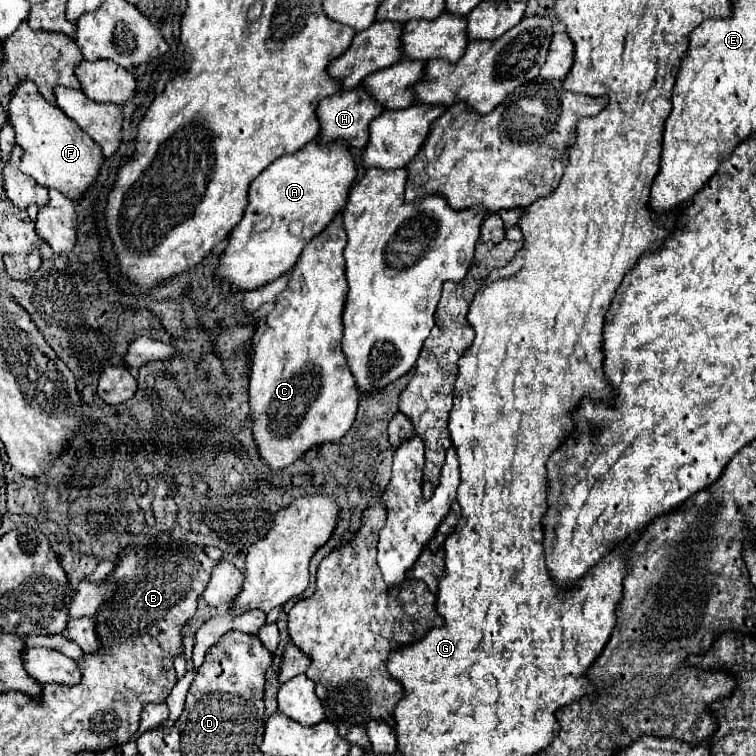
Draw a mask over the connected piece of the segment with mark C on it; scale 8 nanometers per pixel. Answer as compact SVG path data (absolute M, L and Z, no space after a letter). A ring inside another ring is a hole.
M341 212L331 220L331 224L317 234L301 252L297 264L291 270L287 288L277 296L275 308L267 314L263 332L253 344L253 364L251 364L251 384L249 384L249 404L255 440L259 444L259 454L265 464L273 470L281 470L293 464L301 454L313 446L327 440L339 440L353 424L359 404L359 390L355 378L343 358L341 338L343 338L343 306L347 300L347 280L345 280L345 258L343 250L347 244L347 234L343 230Z

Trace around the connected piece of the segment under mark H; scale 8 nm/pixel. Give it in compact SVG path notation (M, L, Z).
M361 86L327 96L319 102L319 110L317 110L317 116L321 122L319 140L321 142L345 140L351 148L365 148L365 144L369 142L369 122L377 118L381 112L383 112L383 106L379 106L379 102L375 102L375 98L371 98L371 94L367 94L367 90L363 90Z

